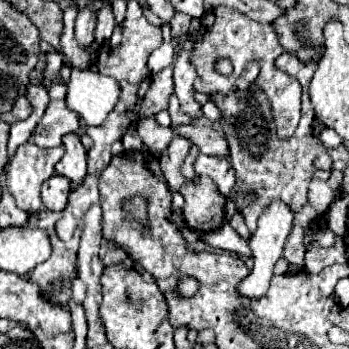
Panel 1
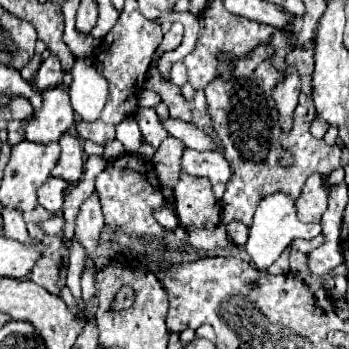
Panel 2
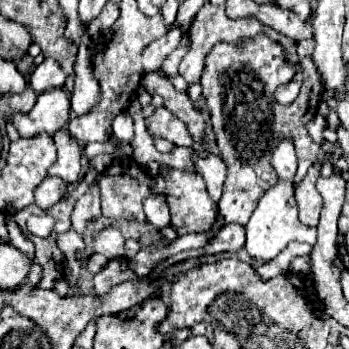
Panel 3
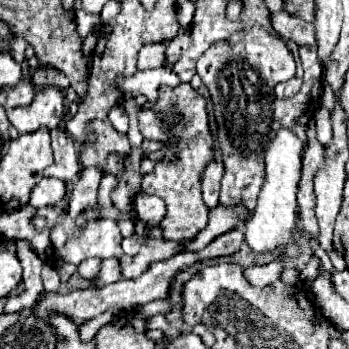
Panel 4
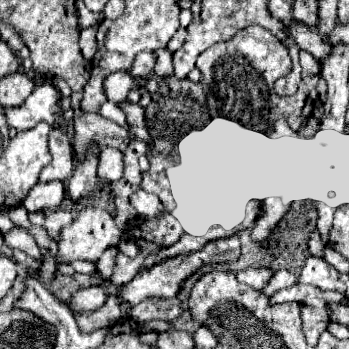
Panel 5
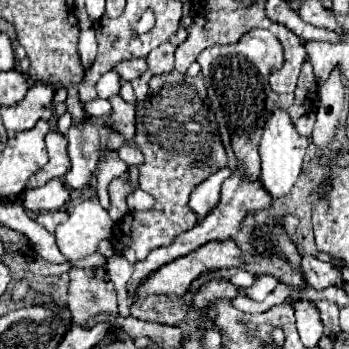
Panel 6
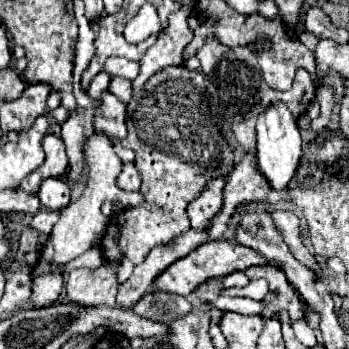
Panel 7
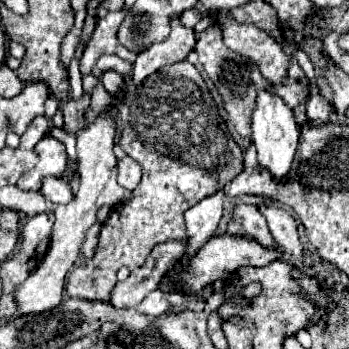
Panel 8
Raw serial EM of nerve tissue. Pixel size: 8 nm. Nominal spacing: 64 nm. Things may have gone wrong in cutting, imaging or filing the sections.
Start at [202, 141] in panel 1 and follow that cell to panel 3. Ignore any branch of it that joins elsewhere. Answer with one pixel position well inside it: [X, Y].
[163, 123]

